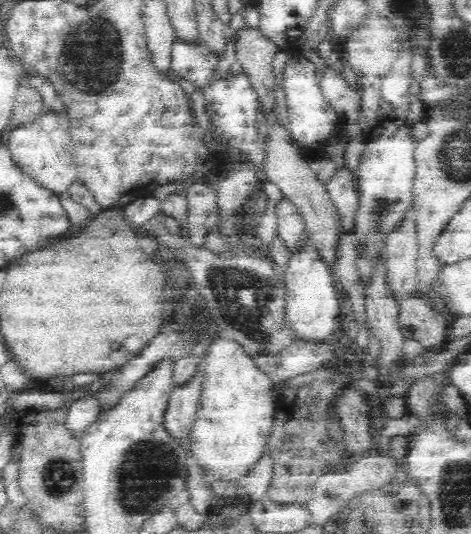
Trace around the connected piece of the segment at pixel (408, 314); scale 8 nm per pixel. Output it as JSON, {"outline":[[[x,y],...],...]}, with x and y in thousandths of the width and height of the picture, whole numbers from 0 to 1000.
{"outline":[[[894,554],[856,562],[845,581],[845,609],[856,629],[885,637],[902,661],[947,646],[949,597],[949,588],[928,586],[915,564]]]}

